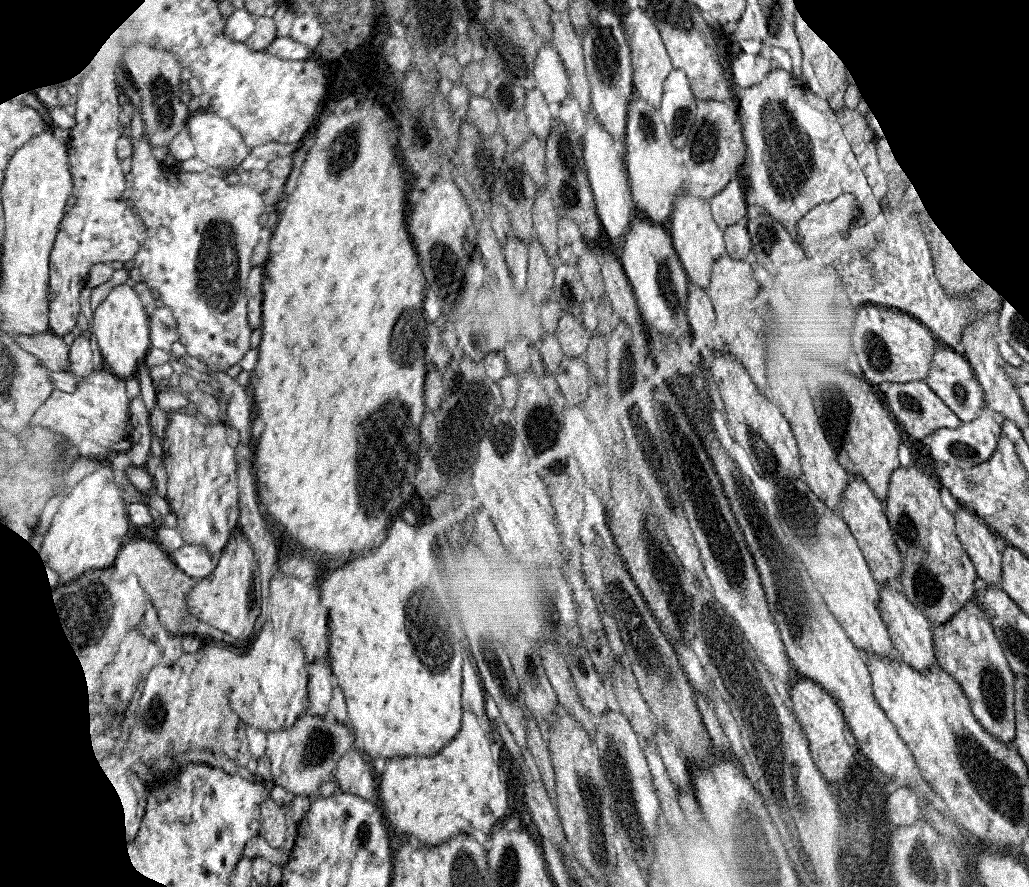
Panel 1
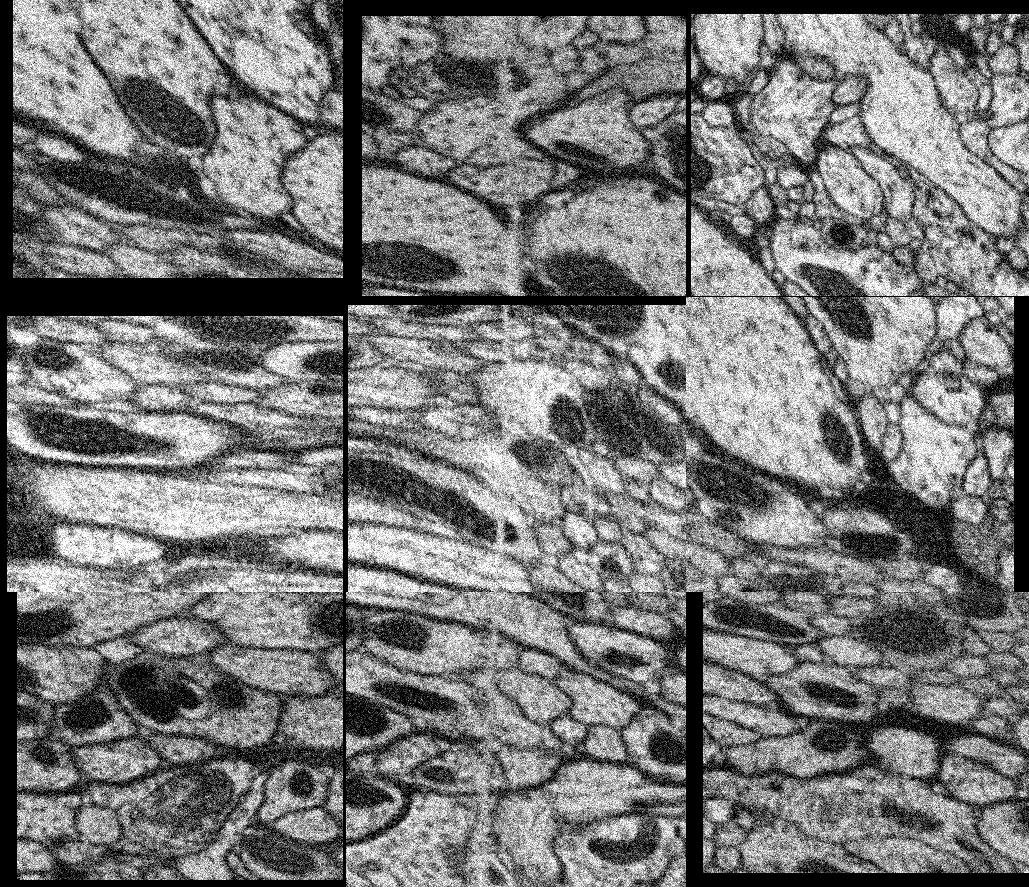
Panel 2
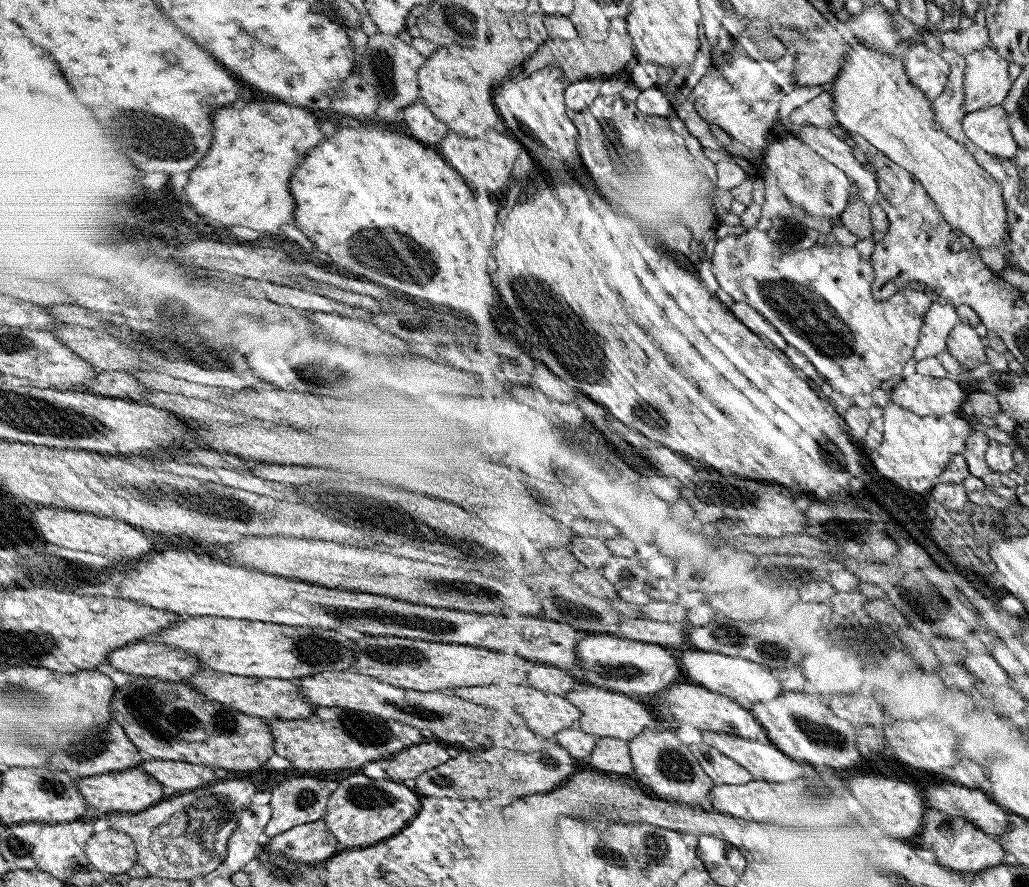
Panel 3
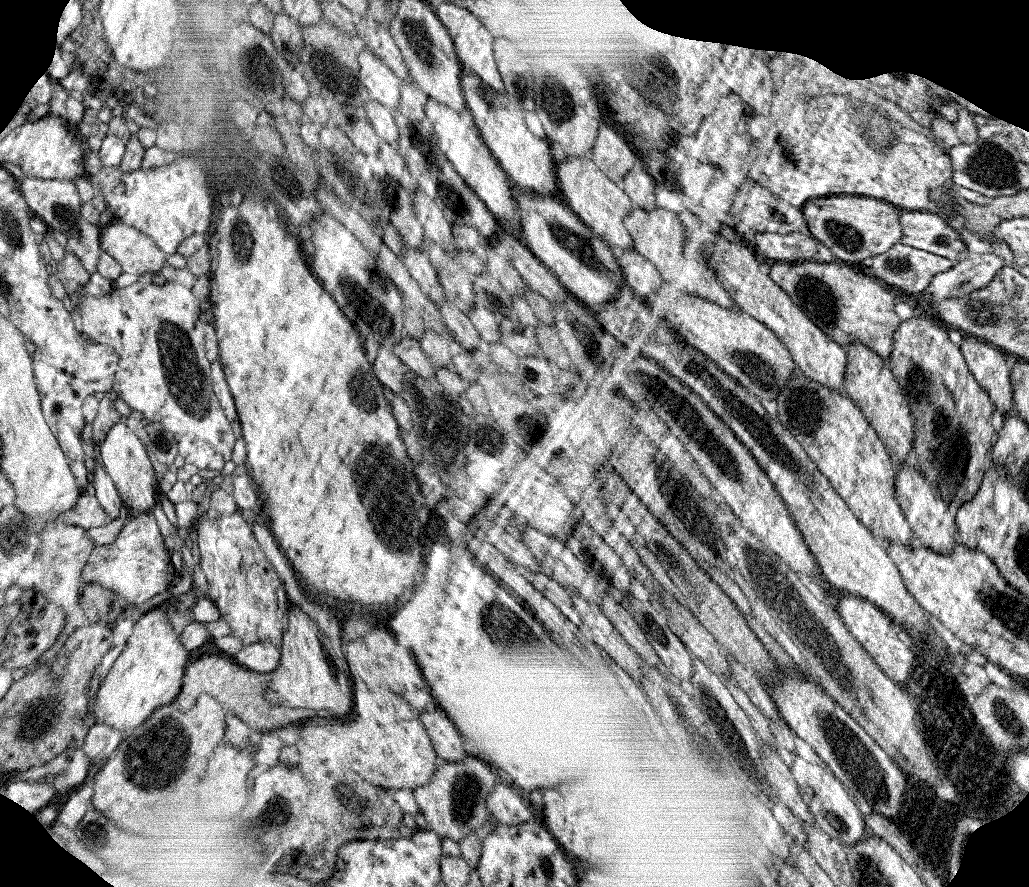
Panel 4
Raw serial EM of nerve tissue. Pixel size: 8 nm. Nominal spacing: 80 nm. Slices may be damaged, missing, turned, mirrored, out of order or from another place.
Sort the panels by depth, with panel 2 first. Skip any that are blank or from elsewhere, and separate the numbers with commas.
2, 3, 4, 1

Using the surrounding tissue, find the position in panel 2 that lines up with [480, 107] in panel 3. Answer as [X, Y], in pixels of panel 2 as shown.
[506, 144]

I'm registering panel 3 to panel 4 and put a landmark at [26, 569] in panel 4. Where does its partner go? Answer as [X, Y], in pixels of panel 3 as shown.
[849, 27]

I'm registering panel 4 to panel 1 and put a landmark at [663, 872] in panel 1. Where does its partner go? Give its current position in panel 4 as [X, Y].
[796, 816]

